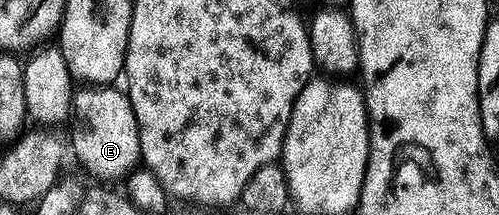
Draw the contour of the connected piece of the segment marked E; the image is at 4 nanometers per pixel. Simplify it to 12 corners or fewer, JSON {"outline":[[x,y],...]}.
{"outline":[[125,90],[73,94],[79,163],[112,183],[141,162],[141,137]]}

